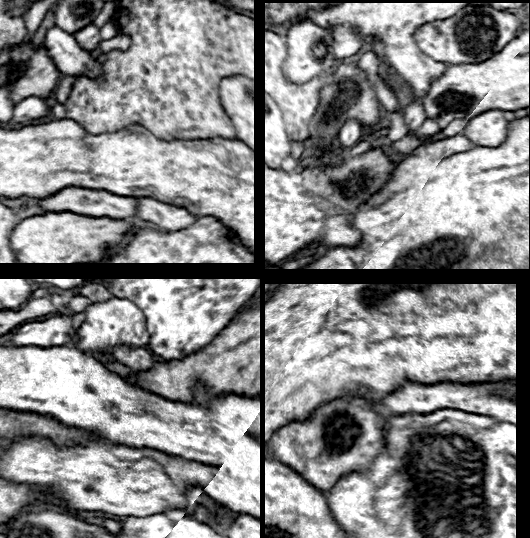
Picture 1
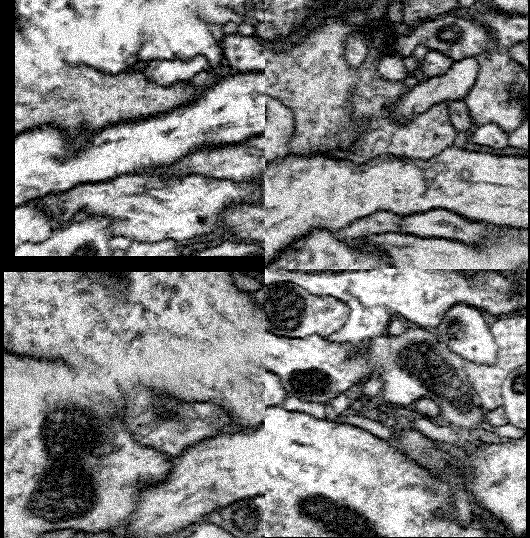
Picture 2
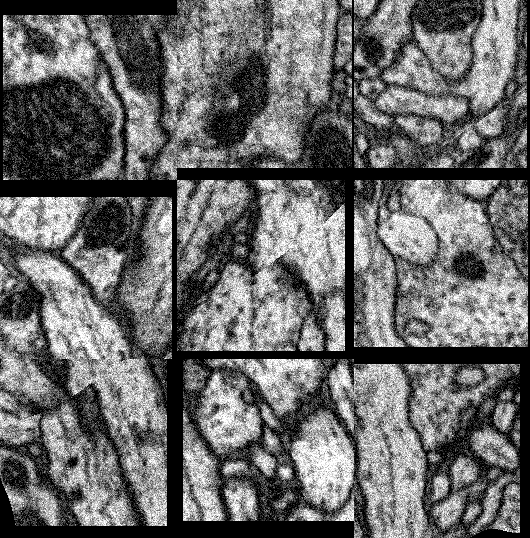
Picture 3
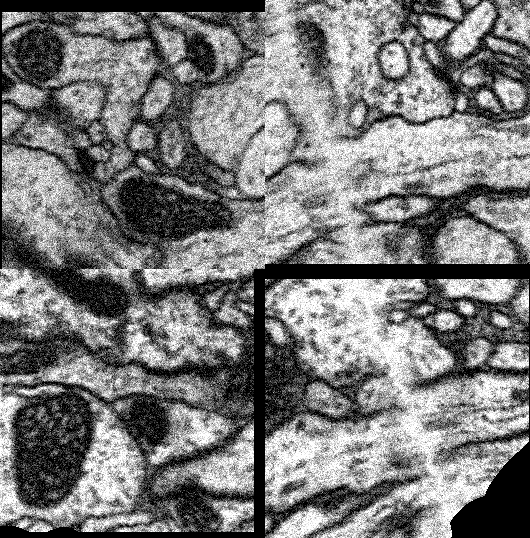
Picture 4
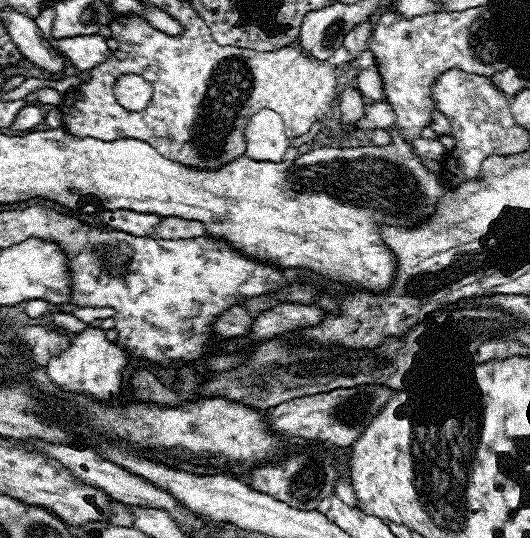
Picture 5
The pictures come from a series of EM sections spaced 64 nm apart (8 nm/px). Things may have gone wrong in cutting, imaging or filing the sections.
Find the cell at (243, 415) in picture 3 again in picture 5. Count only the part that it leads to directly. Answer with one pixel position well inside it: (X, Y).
(92, 368)

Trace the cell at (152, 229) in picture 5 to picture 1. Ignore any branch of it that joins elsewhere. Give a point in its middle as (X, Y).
(85, 202)

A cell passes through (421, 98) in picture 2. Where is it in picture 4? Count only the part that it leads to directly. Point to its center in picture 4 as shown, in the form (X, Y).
(468, 36)

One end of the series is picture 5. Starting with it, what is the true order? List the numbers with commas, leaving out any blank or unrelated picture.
5, 4, 3, 1, 2

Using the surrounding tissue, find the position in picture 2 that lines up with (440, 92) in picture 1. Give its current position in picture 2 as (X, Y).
(326, 370)

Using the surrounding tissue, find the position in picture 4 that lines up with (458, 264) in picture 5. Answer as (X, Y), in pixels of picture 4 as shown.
(68, 270)

